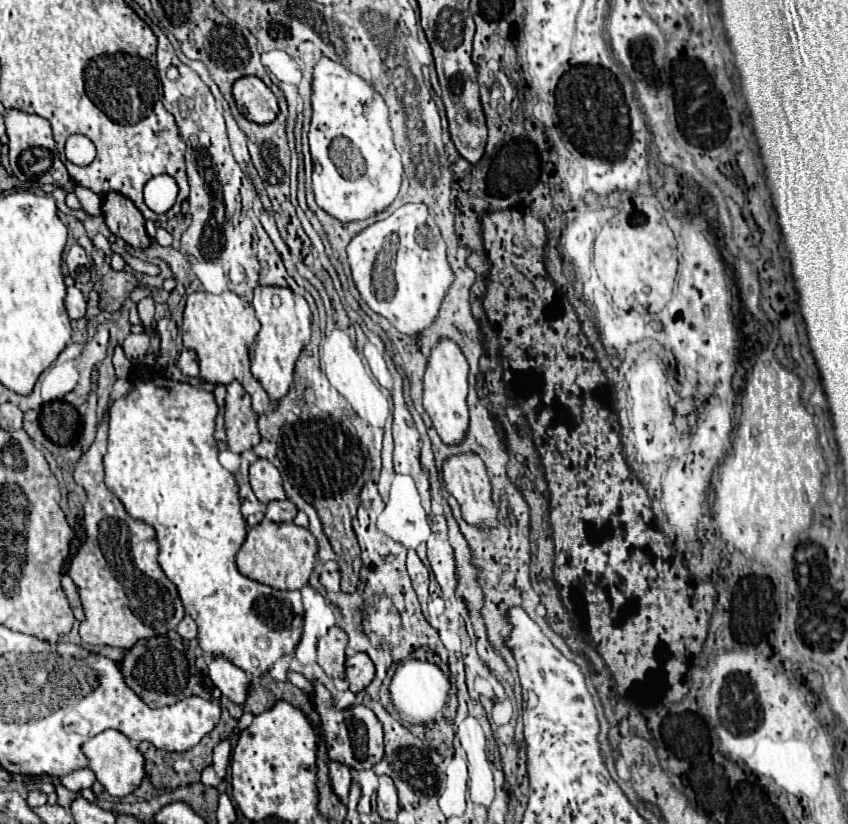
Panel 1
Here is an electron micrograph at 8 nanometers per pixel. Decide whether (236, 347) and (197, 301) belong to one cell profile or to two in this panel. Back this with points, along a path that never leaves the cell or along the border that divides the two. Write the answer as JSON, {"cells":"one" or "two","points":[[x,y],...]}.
{"cells":"one","points":[[207,329]]}

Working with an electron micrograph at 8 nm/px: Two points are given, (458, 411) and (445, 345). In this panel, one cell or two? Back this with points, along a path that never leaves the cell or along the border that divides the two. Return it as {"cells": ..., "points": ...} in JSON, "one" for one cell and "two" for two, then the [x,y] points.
{"cells":"one","points":[[456,393]]}

